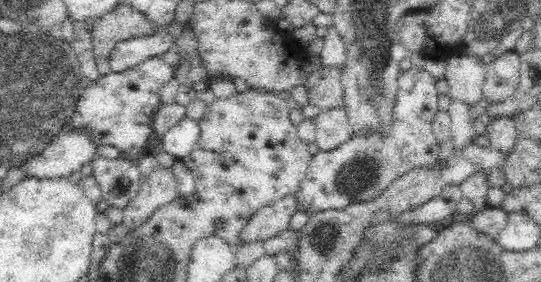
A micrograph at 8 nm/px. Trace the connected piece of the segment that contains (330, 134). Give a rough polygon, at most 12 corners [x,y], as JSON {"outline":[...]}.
{"outline":[[342,106],[321,111],[315,143],[328,152],[348,142],[351,130]]}

